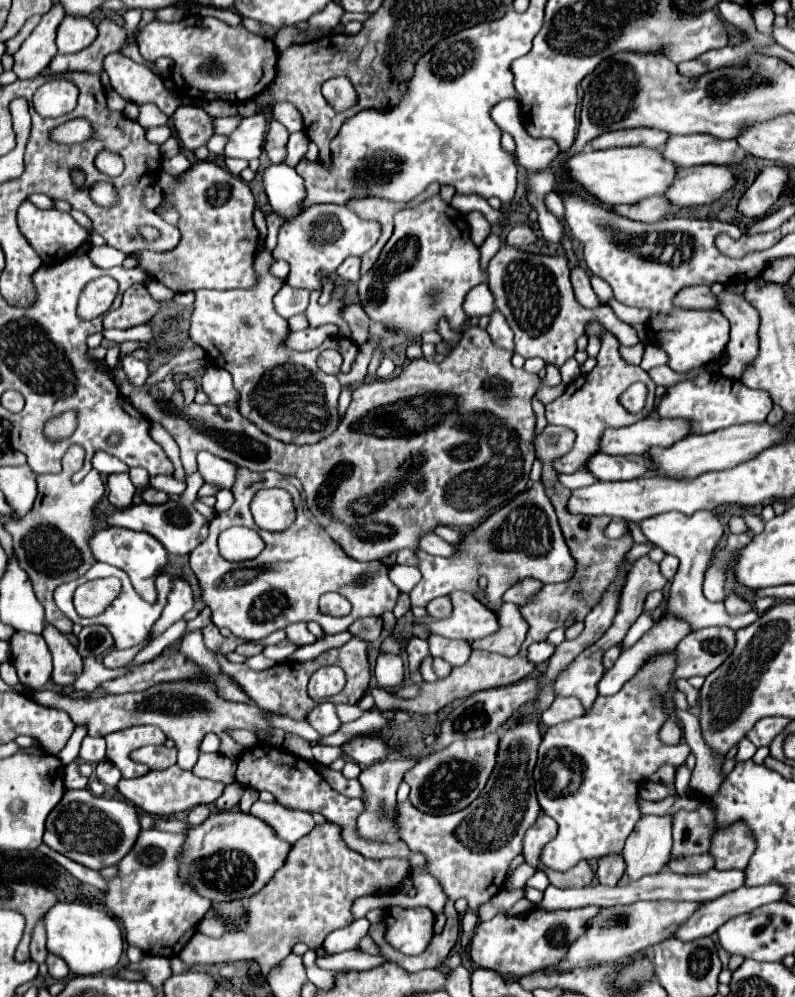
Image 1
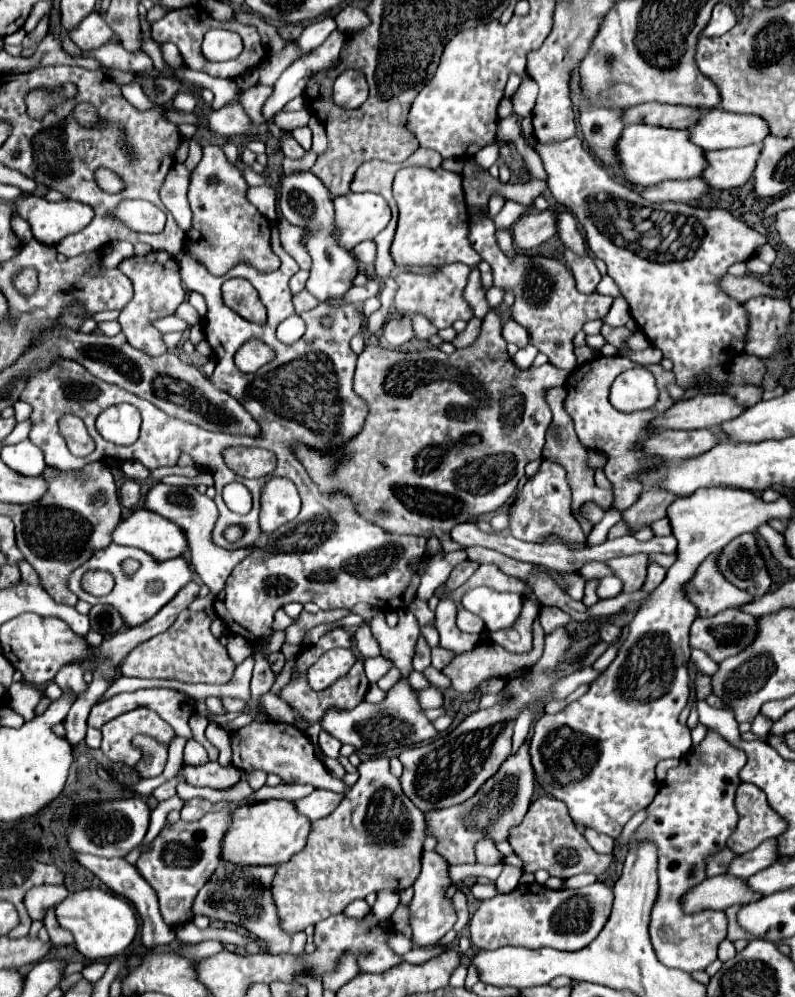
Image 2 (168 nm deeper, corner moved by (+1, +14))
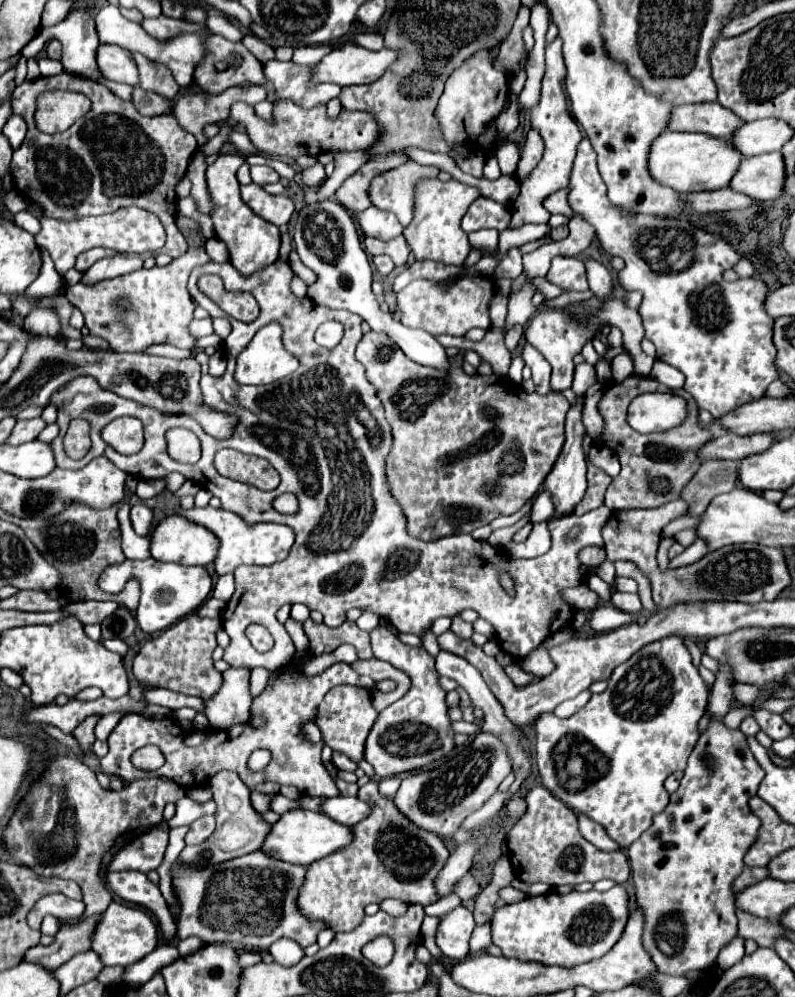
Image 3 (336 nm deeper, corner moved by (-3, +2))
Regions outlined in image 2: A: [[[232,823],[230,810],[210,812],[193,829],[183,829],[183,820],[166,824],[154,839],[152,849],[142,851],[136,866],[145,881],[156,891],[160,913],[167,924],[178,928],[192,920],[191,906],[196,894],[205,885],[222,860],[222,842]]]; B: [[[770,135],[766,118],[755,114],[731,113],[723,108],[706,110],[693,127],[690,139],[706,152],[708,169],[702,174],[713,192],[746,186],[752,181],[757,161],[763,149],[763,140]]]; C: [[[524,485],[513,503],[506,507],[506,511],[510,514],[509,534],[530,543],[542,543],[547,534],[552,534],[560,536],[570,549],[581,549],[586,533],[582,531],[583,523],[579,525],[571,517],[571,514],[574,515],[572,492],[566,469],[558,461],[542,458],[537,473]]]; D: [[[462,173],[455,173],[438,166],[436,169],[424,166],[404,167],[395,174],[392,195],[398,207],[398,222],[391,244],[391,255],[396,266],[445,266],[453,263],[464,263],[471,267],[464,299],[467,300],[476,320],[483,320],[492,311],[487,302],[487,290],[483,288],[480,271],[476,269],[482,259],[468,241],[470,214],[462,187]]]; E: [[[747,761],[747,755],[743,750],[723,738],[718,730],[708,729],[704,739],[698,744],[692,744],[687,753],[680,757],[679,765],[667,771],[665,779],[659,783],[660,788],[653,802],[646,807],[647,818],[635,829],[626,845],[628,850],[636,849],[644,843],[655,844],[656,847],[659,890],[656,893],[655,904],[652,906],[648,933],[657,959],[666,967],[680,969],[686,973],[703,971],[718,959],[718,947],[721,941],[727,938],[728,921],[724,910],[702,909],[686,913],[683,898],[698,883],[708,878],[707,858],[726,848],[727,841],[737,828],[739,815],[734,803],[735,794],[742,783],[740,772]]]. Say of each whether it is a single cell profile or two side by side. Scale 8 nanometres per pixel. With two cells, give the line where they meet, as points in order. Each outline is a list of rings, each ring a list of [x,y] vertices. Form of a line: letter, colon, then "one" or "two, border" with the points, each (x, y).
A: one
B: two, border (761, 144), (753, 143), (739, 147), (705, 151)
C: one
D: one
E: one

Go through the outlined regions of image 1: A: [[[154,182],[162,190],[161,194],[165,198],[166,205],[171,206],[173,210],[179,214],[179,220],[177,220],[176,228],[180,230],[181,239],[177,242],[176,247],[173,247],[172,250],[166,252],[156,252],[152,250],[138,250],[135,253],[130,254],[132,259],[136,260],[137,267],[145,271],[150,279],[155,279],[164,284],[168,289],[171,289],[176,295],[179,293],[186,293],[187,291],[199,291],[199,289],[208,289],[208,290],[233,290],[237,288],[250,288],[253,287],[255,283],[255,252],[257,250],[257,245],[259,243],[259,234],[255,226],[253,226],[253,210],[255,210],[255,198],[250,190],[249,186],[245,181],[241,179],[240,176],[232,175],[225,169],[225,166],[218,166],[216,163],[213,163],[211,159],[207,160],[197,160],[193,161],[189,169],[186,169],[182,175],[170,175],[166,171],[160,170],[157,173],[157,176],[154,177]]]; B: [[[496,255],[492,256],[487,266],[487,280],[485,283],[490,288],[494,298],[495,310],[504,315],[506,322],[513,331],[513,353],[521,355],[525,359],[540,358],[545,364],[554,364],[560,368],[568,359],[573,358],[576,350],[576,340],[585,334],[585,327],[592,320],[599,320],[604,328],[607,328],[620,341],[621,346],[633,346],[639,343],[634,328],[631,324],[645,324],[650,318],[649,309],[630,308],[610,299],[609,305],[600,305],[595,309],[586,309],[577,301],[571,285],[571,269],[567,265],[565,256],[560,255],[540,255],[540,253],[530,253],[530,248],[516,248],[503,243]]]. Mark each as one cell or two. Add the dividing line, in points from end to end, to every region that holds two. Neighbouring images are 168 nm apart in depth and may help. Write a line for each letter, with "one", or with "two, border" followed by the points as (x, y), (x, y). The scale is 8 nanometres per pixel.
A: one
B: two, border (609, 305), (615, 314), (630, 324)

